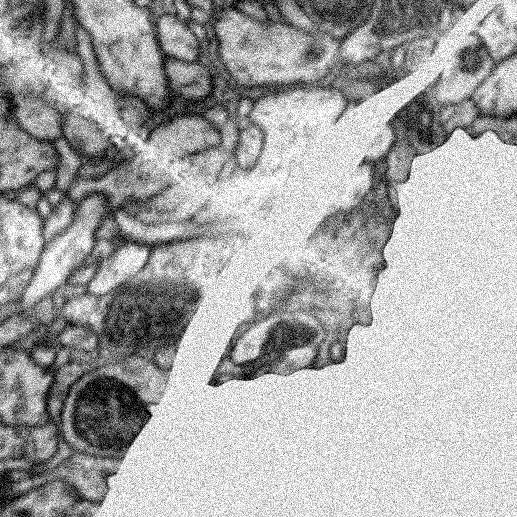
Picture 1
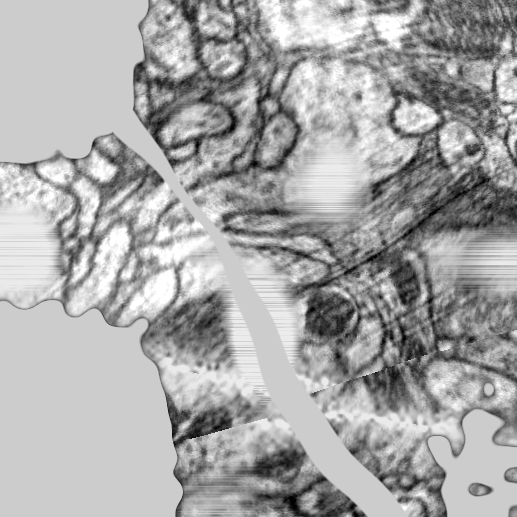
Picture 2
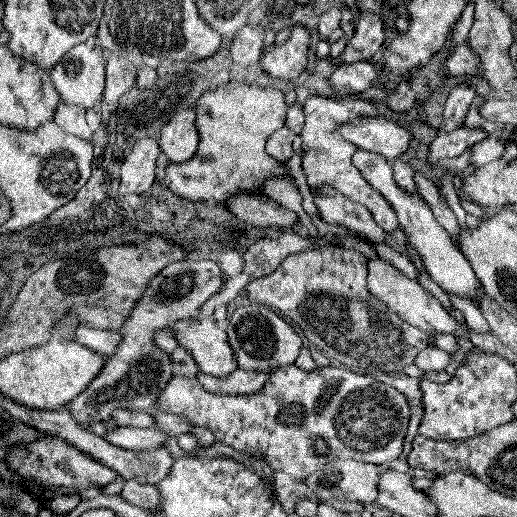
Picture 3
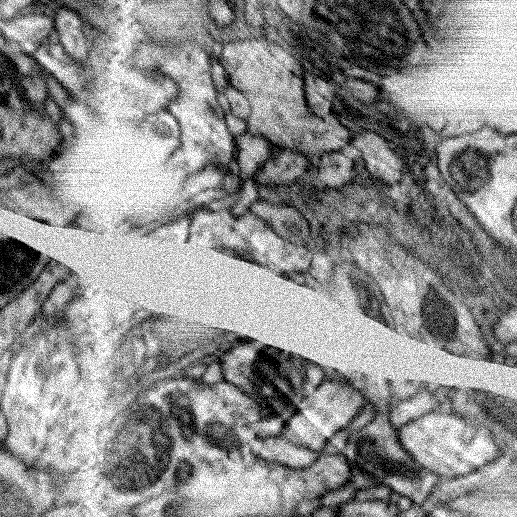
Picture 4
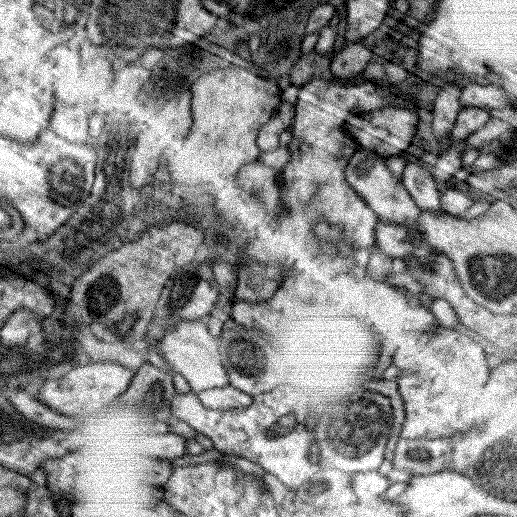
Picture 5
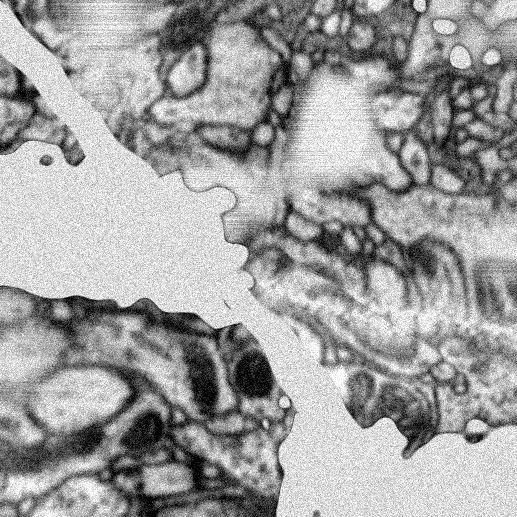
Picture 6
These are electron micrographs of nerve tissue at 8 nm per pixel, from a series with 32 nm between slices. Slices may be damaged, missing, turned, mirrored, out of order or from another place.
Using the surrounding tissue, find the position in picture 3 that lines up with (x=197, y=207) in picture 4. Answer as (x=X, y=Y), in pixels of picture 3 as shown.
(x=357, y=244)

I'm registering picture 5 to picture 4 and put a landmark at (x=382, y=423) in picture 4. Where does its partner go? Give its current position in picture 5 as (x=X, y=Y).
(x=144, y=366)

